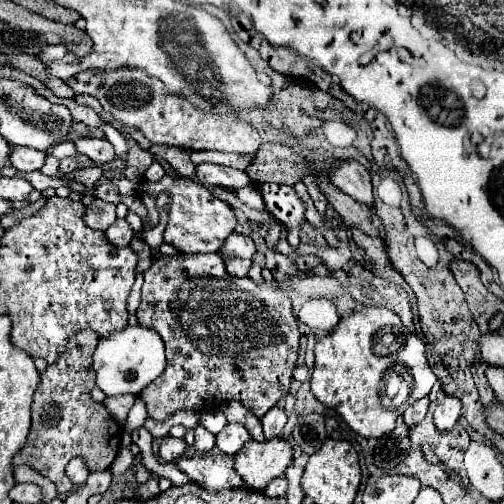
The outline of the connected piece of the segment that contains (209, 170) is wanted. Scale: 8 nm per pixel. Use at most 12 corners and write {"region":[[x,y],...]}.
{"region":[[196,165],[196,177],[206,185],[240,189],[250,185],[244,171]]}

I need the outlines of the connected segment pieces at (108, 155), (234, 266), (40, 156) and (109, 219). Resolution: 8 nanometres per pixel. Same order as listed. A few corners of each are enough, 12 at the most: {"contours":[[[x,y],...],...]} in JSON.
{"contours":[[[76,139],[78,153],[98,165],[114,161],[108,139]],[[232,259],[226,271],[232,277],[248,277],[252,261]],[[12,147],[10,163],[20,173],[44,165],[46,153],[30,147]],[[94,199],[84,213],[90,229],[106,231],[114,221],[116,205]]]}

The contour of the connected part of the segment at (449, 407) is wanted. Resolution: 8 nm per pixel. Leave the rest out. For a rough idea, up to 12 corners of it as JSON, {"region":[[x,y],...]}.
{"region":[[448,395],[434,411],[438,431],[450,431],[462,417],[462,403]]}

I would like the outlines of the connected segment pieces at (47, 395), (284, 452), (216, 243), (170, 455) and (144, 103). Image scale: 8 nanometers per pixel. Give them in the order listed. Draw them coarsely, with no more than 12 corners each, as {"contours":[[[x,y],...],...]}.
{"contours":[[[76,333],[40,375],[14,467],[74,491],[82,457],[104,471],[120,425],[90,397],[98,335]],[[286,439],[248,441],[236,473],[262,491],[292,461]],[[188,177],[142,179],[144,239],[158,225],[156,197],[172,209],[164,241],[180,253],[216,253],[234,231],[230,205]],[[164,437],[158,457],[176,461],[186,449],[182,439]],[[144,69],[66,81],[156,145],[254,155],[256,127],[210,115]]]}

